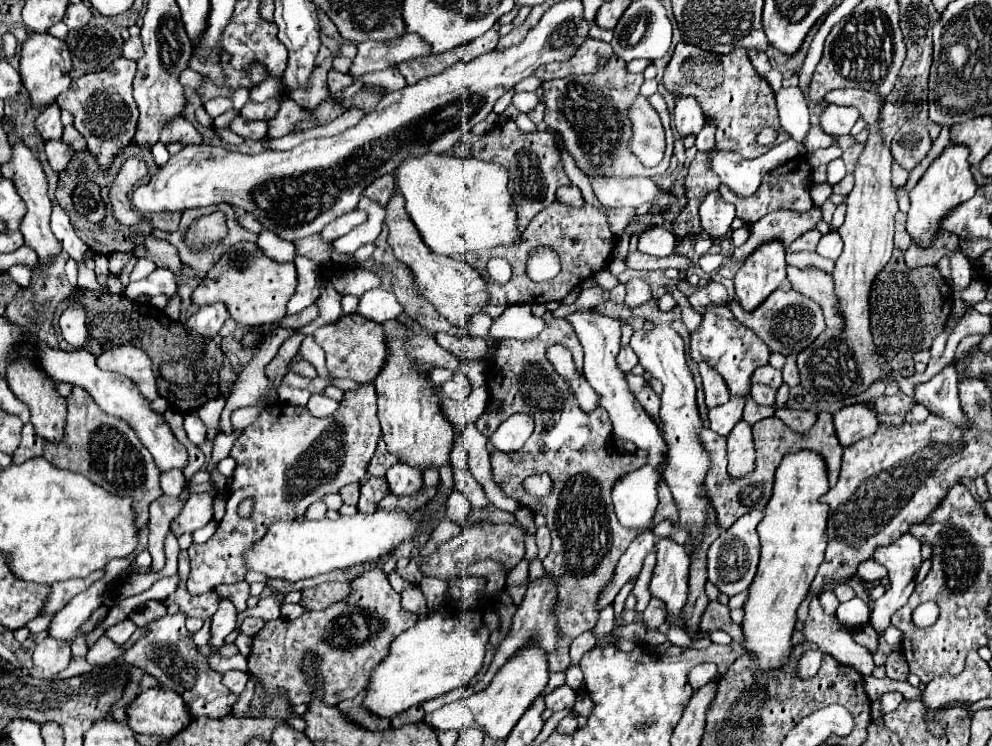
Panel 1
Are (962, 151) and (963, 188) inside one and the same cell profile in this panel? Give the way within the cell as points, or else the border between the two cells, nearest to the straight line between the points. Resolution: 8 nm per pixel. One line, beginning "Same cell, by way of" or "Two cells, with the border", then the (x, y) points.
Same cell, by way of (959, 170)

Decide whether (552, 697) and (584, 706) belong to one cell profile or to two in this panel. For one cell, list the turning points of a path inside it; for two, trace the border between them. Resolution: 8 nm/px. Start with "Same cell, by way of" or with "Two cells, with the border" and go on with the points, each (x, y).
Two cells, with the border (573, 709), (577, 701), (577, 696), (579, 694)

